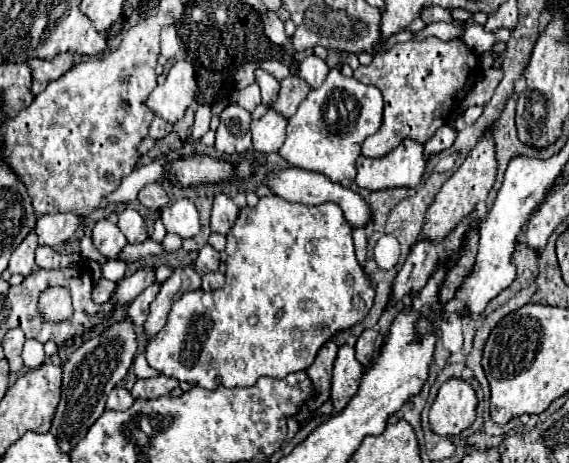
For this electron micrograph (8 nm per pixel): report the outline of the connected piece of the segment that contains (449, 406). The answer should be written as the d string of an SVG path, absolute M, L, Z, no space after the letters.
M449 378L429 410L429 426L439 436L459 436L475 420L475 390L461 378Z

